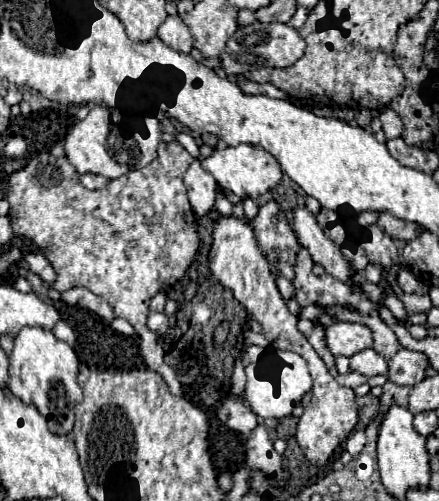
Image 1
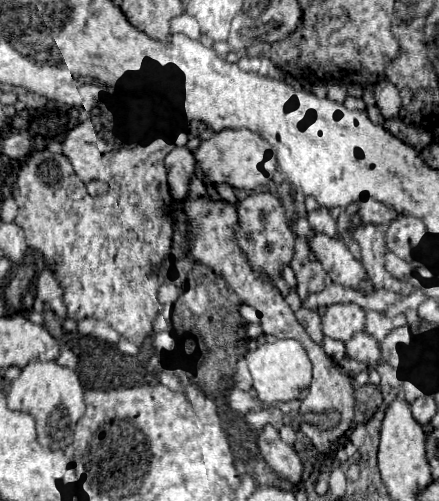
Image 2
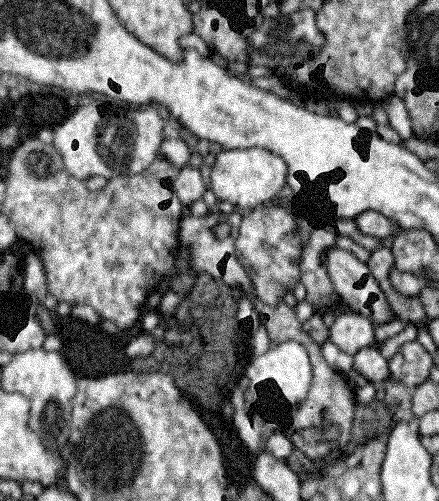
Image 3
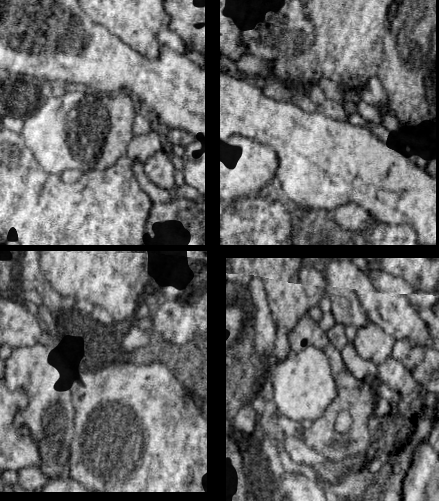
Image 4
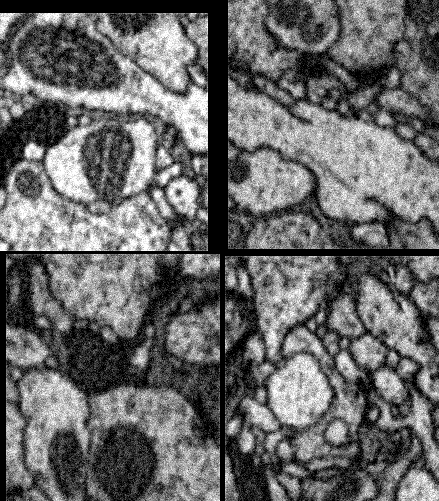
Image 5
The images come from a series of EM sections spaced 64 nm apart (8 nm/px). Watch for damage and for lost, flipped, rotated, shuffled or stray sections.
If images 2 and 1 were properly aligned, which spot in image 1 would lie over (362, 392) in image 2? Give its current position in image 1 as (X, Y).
(366, 404)

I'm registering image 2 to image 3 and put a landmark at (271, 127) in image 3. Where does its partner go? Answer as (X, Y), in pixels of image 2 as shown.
(261, 107)

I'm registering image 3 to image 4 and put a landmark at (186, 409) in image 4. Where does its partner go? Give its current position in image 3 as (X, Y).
(185, 417)

